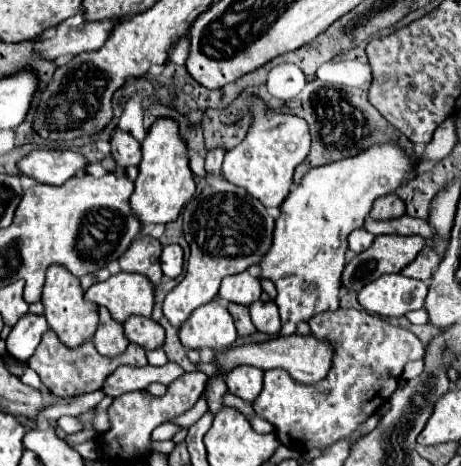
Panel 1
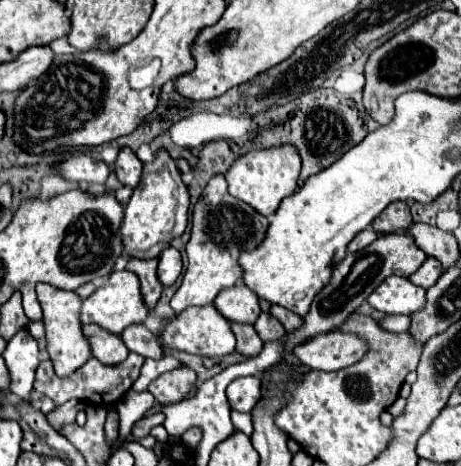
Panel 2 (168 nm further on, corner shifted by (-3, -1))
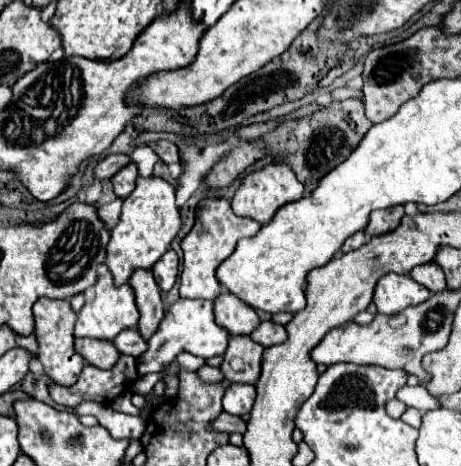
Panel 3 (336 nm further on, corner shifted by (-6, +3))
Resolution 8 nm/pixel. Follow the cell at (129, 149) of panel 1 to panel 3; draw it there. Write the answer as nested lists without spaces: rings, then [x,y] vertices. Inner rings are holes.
[[[129,163],[129,165],[125,165],[123,169],[119,169],[119,171],[115,173],[115,177],[111,179],[111,183],[113,183],[113,187],[115,187],[115,193],[117,193],[119,197],[123,197],[123,199],[133,193],[135,181],[137,181],[137,165],[135,165],[135,163]]]

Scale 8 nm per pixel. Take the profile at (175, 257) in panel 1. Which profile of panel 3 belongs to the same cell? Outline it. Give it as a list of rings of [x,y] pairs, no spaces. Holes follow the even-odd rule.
[[[169,249],[153,267],[153,277],[157,281],[157,285],[161,287],[161,291],[169,291],[177,279],[179,273],[179,257],[173,249]]]

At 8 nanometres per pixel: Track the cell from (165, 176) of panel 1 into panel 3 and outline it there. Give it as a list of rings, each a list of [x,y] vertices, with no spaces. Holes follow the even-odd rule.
[[[139,177],[137,189],[125,199],[121,219],[111,231],[111,241],[107,245],[107,267],[111,269],[115,283],[127,283],[133,269],[151,269],[155,261],[163,257],[171,241],[181,231],[181,209],[175,203],[175,185],[167,183],[163,177]]]

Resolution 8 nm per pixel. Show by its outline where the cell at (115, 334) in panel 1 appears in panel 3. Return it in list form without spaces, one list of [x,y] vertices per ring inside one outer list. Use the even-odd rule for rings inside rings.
[[[81,337],[75,339],[75,349],[85,357],[87,363],[99,367],[99,369],[111,369],[121,353],[111,341],[105,339],[91,339],[91,337]]]

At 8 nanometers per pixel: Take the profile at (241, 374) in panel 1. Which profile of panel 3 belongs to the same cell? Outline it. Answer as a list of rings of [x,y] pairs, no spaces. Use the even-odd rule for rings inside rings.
[[[249,383],[229,385],[225,391],[225,397],[223,397],[223,409],[231,415],[249,413],[255,403],[255,397],[257,397],[255,385],[249,385]]]

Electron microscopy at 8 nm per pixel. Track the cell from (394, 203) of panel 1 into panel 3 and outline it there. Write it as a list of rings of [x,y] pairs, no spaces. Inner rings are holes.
[[[403,205],[389,207],[389,209],[379,209],[379,211],[375,211],[375,215],[371,215],[371,223],[365,227],[365,231],[373,237],[389,233],[389,231],[399,227],[403,215],[405,215]]]

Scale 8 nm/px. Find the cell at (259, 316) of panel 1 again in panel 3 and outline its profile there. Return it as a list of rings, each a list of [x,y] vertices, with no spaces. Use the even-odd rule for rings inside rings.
[[[263,321],[253,333],[251,339],[261,343],[263,347],[271,347],[271,345],[279,345],[287,339],[287,331],[283,325],[273,323],[273,321]]]

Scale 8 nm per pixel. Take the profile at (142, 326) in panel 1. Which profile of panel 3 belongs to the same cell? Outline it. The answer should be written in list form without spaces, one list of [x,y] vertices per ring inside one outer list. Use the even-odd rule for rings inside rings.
[[[123,329],[113,343],[123,355],[133,355],[137,359],[147,351],[147,341],[139,335],[137,329]]]

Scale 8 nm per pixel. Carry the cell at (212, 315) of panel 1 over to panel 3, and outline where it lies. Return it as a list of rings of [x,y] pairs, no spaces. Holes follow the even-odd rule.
[[[179,299],[165,311],[165,317],[159,323],[159,329],[149,339],[149,349],[145,351],[143,357],[139,357],[137,369],[141,375],[151,373],[151,371],[161,371],[183,351],[193,353],[203,359],[209,359],[215,355],[223,355],[227,345],[229,345],[229,333],[221,325],[215,323],[213,301]]]

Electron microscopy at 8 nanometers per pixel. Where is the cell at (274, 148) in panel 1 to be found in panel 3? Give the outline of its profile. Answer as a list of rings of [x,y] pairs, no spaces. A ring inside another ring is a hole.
[[[269,163],[249,175],[243,177],[241,181],[241,187],[235,191],[233,199],[231,199],[231,205],[233,205],[233,211],[237,215],[243,215],[243,217],[253,217],[257,221],[261,221],[263,225],[271,221],[271,217],[275,215],[275,211],[289,203],[289,201],[297,201],[303,197],[303,183],[299,183],[295,171],[291,169],[291,165],[287,163]]]

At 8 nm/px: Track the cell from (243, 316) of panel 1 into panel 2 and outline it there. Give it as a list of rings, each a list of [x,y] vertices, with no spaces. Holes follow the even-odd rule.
[[[232,323],[232,333],[236,335],[236,353],[244,357],[256,357],[262,351],[262,341],[252,325]]]

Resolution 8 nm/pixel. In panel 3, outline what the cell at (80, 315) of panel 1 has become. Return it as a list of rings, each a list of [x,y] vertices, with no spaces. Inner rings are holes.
[[[41,297],[35,307],[35,335],[39,339],[39,361],[43,363],[43,371],[51,377],[51,381],[59,385],[73,385],[79,379],[79,373],[85,365],[83,355],[75,351],[75,335],[73,335],[73,325],[77,319],[77,313],[71,309],[71,303],[67,299],[45,299]]]

